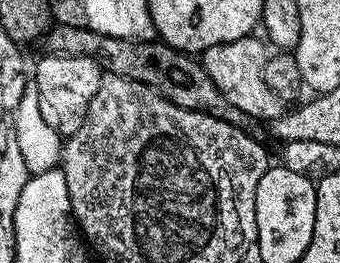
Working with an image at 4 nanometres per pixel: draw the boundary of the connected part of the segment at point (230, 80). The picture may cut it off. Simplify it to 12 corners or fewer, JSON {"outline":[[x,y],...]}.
{"outline":[[248,37],[213,45],[201,62],[229,105],[280,119],[265,85],[269,47]]}

